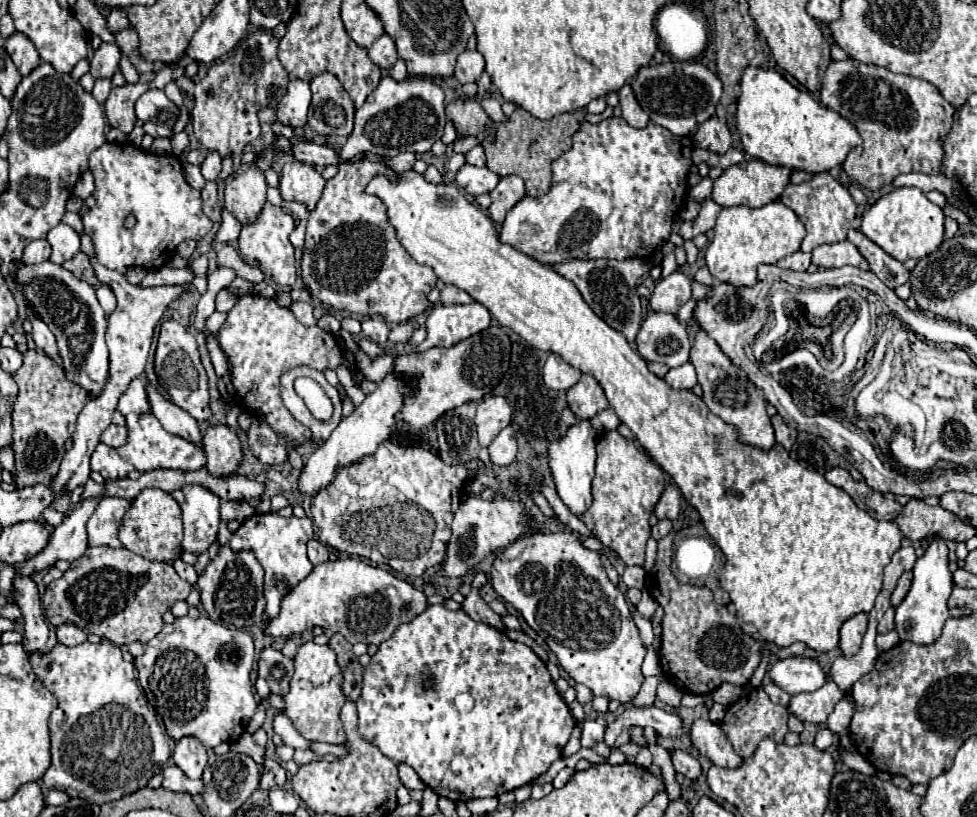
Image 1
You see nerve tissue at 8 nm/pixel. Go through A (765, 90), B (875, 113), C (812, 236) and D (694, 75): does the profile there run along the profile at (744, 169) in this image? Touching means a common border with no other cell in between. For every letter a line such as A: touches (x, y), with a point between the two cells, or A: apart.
A: touches (770, 164)
B: apart
C: touches (783, 190)
D: apart

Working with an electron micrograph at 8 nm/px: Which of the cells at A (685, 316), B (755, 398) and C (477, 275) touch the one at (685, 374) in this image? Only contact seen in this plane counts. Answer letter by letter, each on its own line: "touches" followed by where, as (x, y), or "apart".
A: apart
B: touches (695, 370)
C: touches (674, 388)

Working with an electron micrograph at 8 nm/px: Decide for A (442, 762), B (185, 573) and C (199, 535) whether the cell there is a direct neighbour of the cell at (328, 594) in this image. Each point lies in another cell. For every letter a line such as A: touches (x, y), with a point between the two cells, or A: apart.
A: touches (401, 624)
B: apart
C: apart

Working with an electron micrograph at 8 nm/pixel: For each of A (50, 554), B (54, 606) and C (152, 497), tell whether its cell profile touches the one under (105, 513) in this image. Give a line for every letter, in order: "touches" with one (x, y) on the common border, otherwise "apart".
A: touches (86, 523)
B: touches (106, 545)
C: touches (119, 524)

